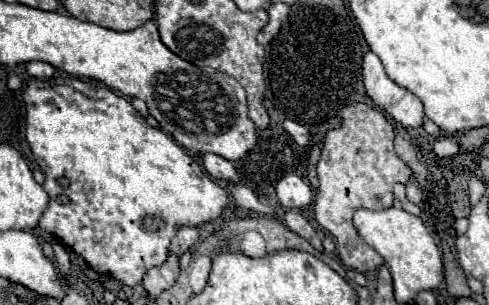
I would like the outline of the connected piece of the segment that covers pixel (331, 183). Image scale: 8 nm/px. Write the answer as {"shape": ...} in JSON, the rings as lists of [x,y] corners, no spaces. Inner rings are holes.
{"shape":[[[352,104],[344,110],[344,122],[340,128],[330,130],[326,134],[324,146],[322,146],[322,158],[318,162],[318,180],[320,186],[316,190],[316,200],[314,200],[314,212],[316,212],[316,222],[326,228],[328,232],[334,234],[336,242],[336,252],[342,258],[342,262],[348,268],[354,268],[358,272],[372,272],[378,270],[384,264],[384,258],[370,248],[360,236],[358,230],[352,224],[352,216],[358,208],[368,208],[368,210],[386,210],[394,204],[394,194],[392,194],[392,186],[396,182],[406,184],[410,180],[410,168],[394,154],[394,126],[388,122],[388,118],[384,116],[384,112],[368,106],[368,104]]]}

